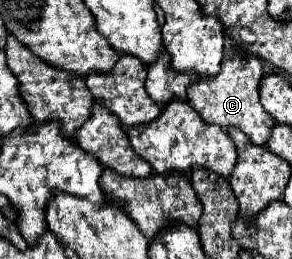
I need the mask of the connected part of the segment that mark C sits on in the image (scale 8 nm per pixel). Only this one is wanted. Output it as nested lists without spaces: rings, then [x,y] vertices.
[[[255,56],[249,58],[225,58],[221,64],[221,72],[217,76],[197,80],[193,88],[189,88],[189,104],[197,110],[197,114],[207,122],[221,128],[239,128],[243,130],[249,140],[257,146],[265,146],[275,120],[263,110],[259,102],[259,82],[263,78],[261,60]]]

